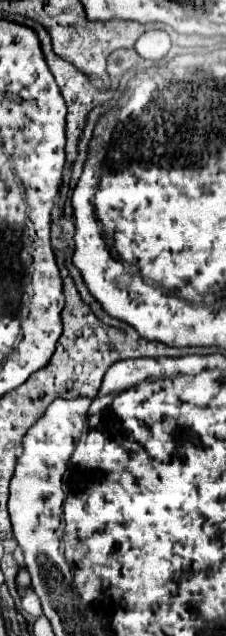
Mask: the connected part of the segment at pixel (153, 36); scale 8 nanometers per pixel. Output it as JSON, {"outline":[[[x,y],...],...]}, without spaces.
{"outline":[[[150,30],[144,32],[140,36],[140,40],[136,42],[136,52],[152,62],[160,62],[162,58],[166,58],[166,54],[170,52],[170,36],[164,30]]]}

